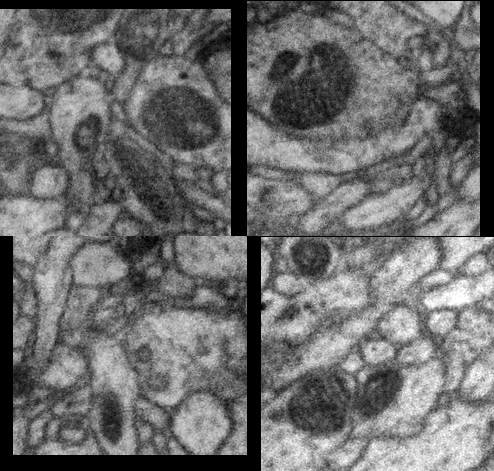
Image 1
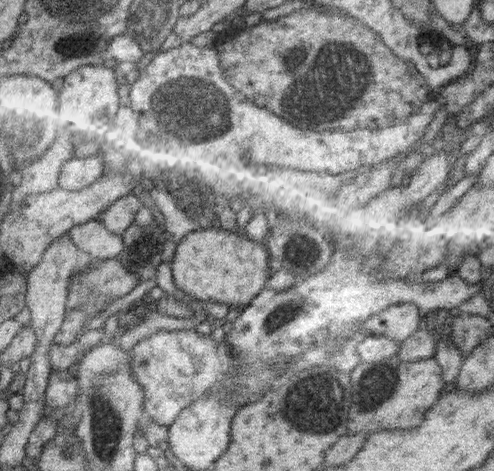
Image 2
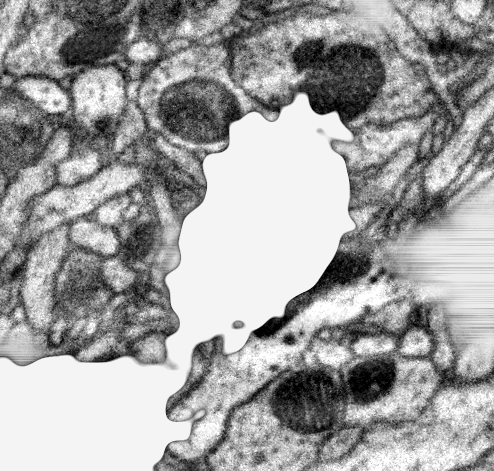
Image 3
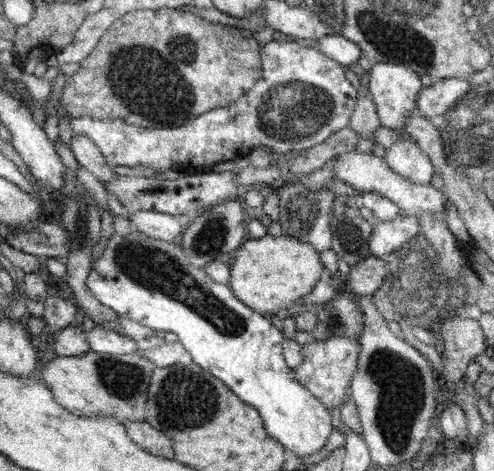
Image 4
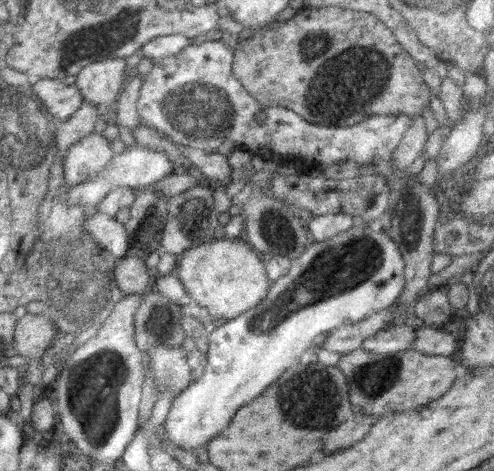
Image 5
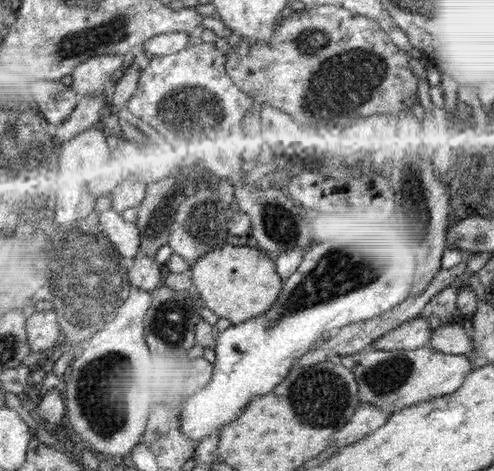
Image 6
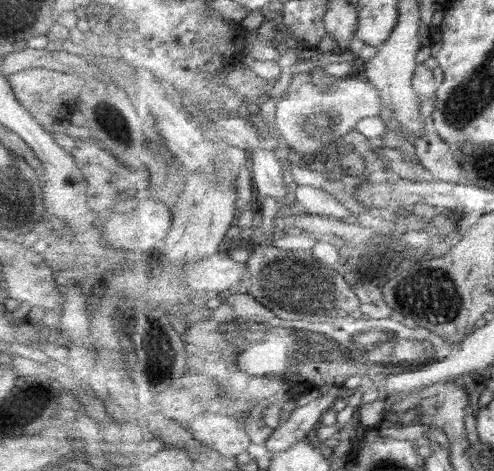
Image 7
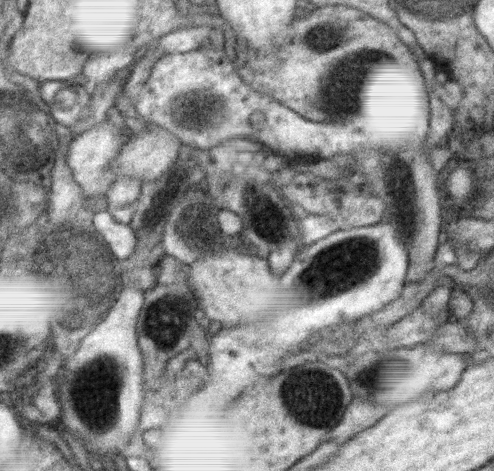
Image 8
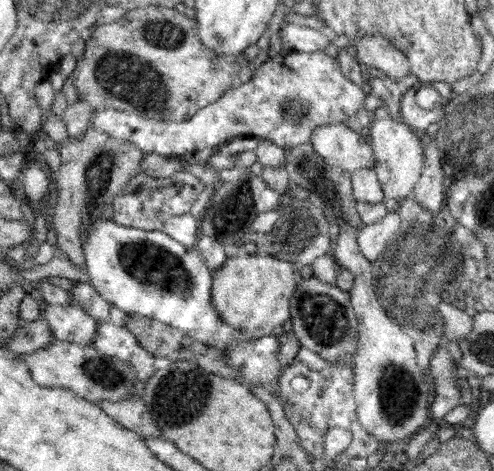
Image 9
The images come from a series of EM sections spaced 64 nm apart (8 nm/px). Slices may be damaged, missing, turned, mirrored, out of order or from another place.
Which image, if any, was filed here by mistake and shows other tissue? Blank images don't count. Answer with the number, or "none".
7

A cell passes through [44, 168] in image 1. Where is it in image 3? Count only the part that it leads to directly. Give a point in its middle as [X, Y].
[82, 166]

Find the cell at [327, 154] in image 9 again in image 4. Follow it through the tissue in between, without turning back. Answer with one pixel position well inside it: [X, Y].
[365, 173]

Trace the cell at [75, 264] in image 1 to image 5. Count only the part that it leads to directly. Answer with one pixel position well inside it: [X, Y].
[133, 277]

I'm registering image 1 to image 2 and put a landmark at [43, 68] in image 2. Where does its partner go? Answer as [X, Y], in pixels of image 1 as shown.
[34, 77]

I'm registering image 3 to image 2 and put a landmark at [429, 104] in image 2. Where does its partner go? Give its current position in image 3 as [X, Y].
[437, 106]

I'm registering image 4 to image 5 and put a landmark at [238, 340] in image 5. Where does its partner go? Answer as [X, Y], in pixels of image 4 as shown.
[255, 340]

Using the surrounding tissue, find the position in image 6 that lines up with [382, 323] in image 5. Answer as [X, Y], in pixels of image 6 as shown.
[390, 323]

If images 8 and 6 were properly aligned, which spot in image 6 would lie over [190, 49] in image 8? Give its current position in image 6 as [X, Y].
[182, 49]

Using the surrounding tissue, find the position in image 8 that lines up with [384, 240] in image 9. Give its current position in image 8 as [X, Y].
[109, 240]

